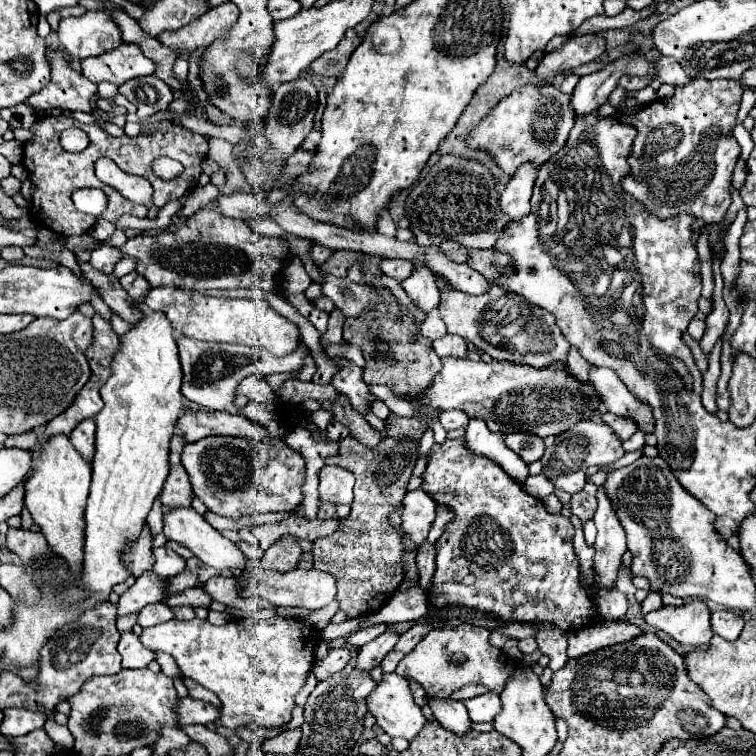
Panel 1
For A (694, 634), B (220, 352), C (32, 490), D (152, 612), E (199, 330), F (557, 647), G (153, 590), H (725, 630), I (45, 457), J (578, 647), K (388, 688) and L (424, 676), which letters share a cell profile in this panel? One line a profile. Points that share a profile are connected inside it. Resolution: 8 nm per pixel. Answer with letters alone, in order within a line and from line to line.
A
B
C I
D
E
F
G
H
J
K
L

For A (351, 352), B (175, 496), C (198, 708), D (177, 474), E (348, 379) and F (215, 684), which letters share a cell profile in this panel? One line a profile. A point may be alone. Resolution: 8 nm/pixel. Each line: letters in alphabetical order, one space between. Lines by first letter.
A
B D
C
E
F

